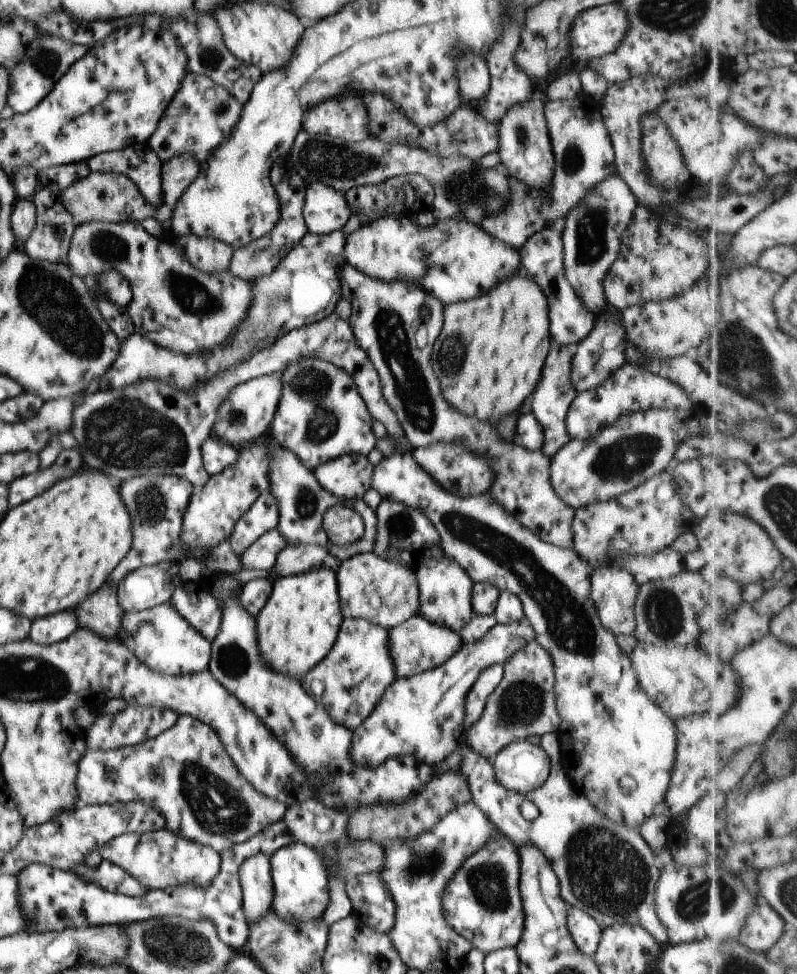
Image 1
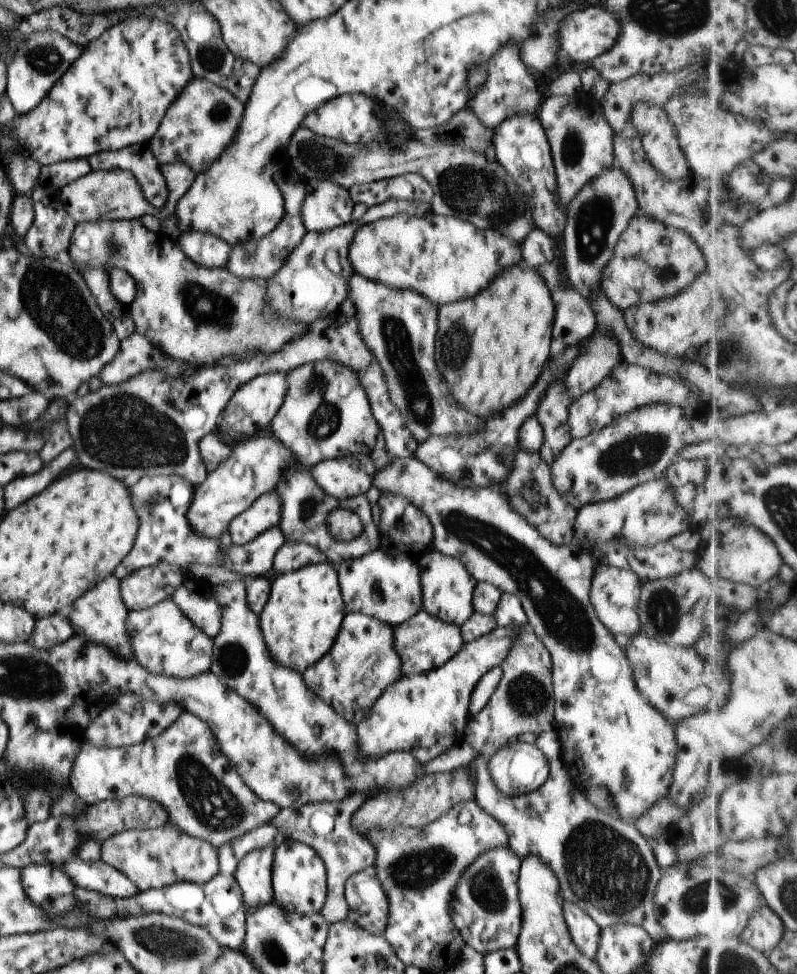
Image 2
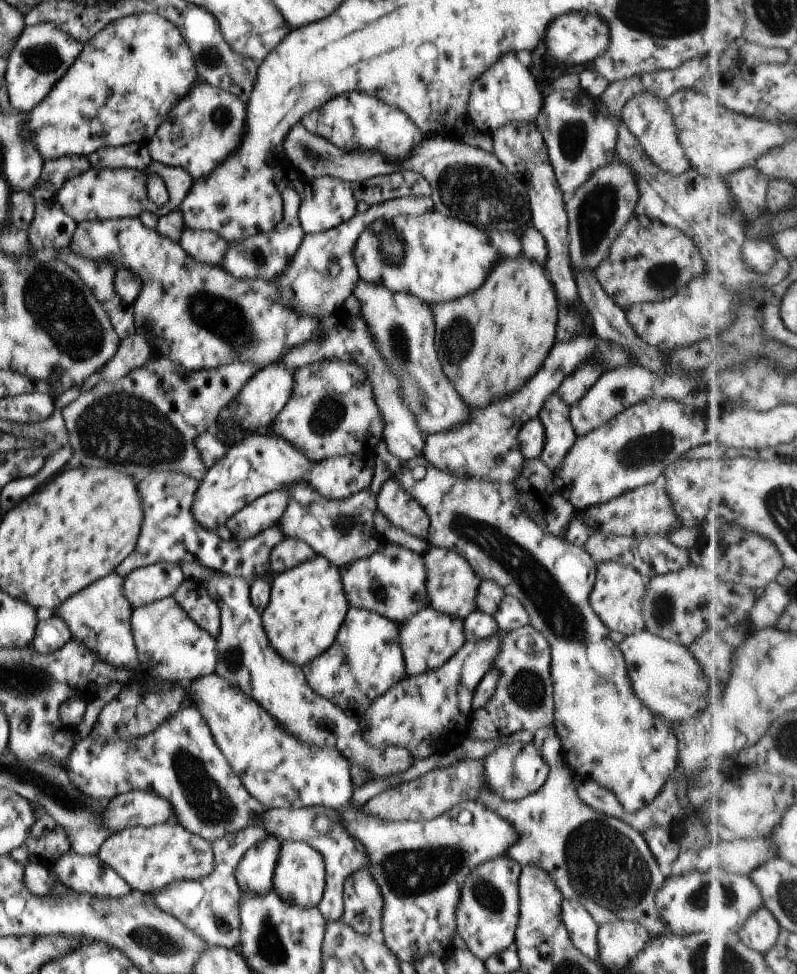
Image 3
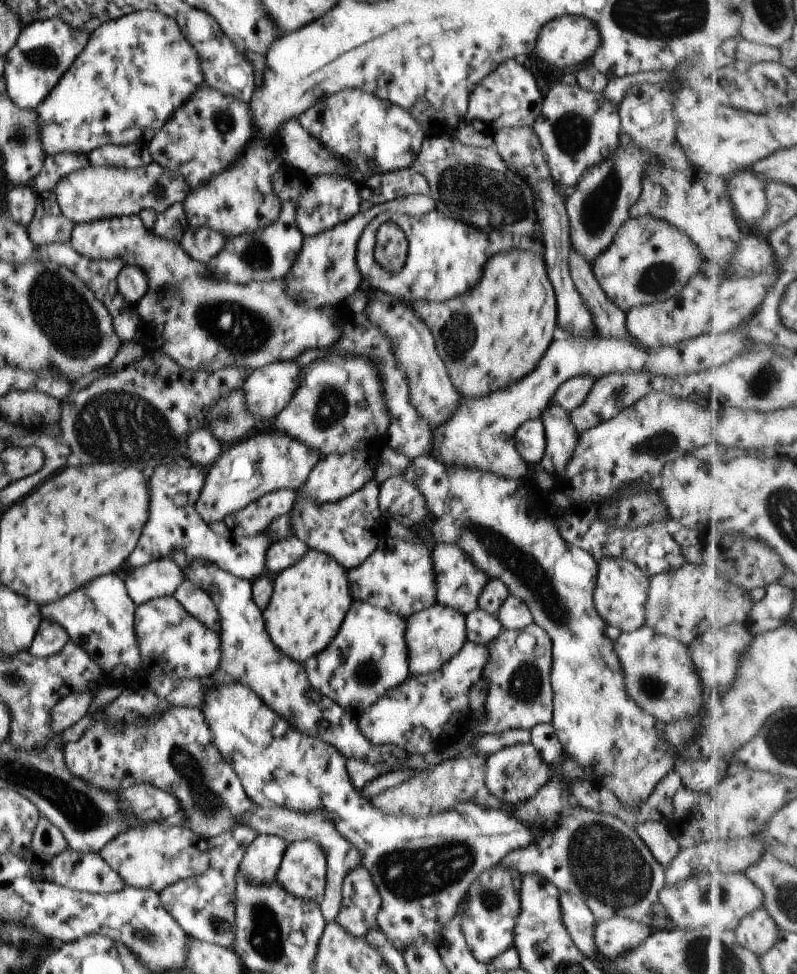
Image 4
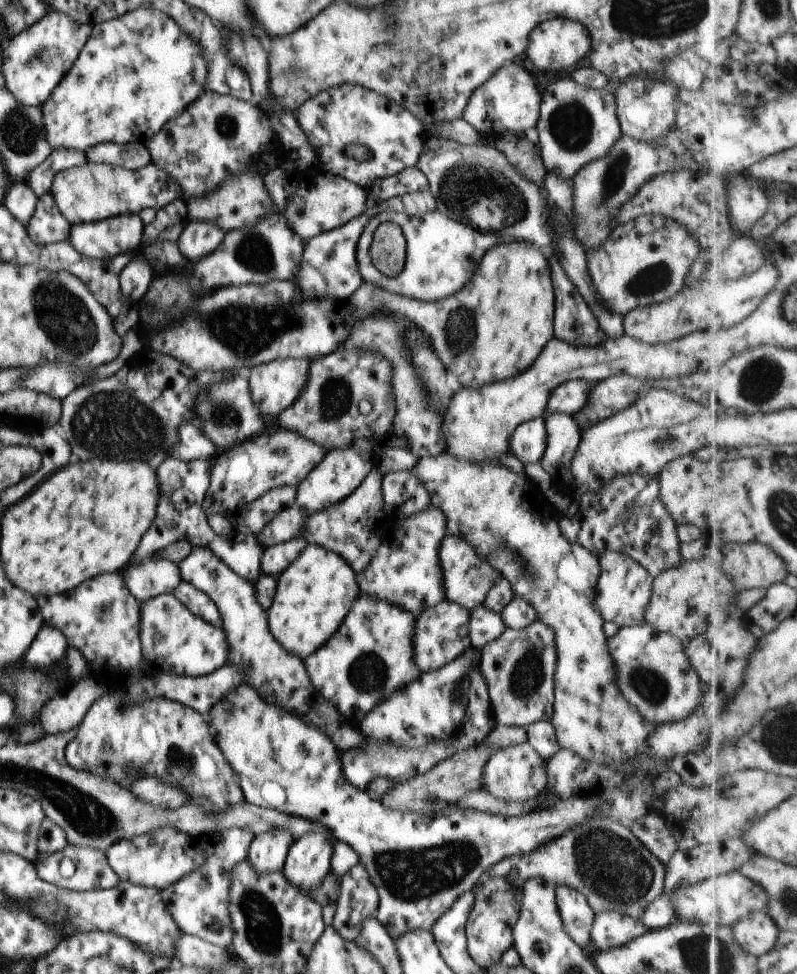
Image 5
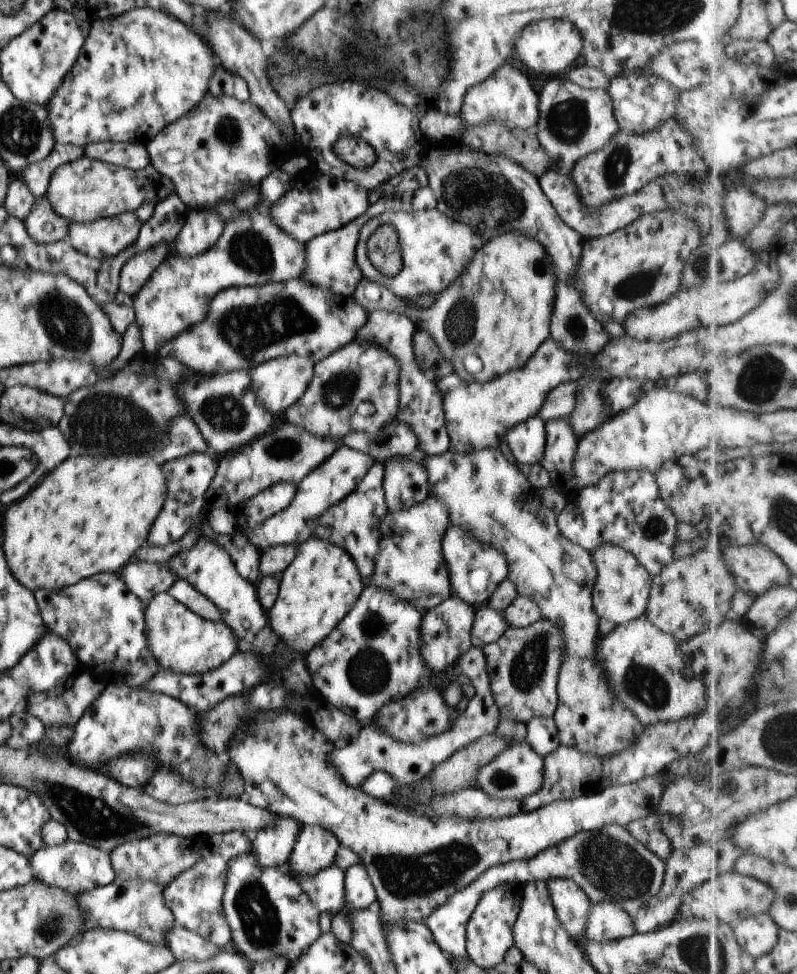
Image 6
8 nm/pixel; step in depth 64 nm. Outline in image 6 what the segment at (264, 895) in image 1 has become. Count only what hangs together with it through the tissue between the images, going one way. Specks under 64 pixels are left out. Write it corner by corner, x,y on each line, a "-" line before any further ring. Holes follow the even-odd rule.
274,815
264,829
252,835
252,854
262,867
285,865
296,845
301,824
295,819

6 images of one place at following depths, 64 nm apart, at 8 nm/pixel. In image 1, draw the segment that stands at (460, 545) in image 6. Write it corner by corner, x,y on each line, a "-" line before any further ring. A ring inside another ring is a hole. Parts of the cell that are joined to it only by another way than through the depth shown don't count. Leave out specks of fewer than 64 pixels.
447,556
423,560
416,571
416,578
420,593
420,606
418,606
417,614
426,618
428,622
445,626
448,630
453,630
460,635
462,628
475,615
471,603
472,588
475,582
472,582
460,564

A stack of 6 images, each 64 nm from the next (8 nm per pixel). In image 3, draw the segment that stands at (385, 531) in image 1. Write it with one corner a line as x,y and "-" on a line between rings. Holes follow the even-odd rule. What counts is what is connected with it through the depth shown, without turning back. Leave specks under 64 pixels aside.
395,479
382,484
377,494
377,509
393,525
428,539
430,522
424,508

